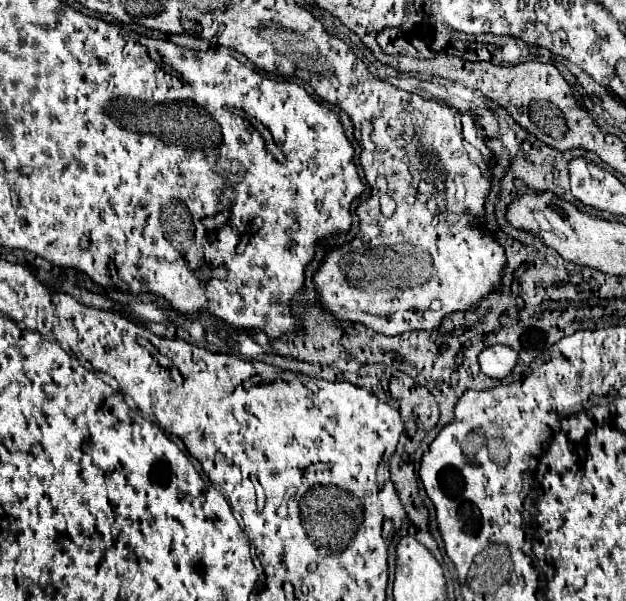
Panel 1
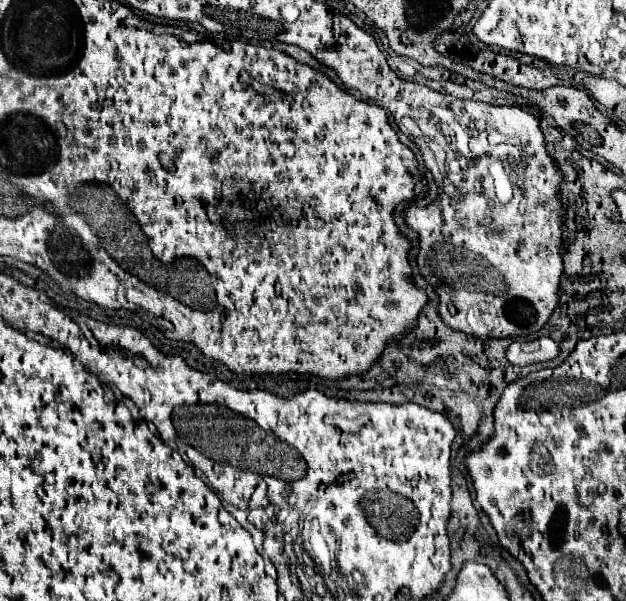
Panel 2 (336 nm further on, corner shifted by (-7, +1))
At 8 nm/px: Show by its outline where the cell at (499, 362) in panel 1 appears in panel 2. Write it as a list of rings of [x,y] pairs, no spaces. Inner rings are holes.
[[[539,337],[535,341],[513,341],[507,347],[507,361],[511,365],[531,365],[543,363],[557,357],[559,347],[551,337]]]

